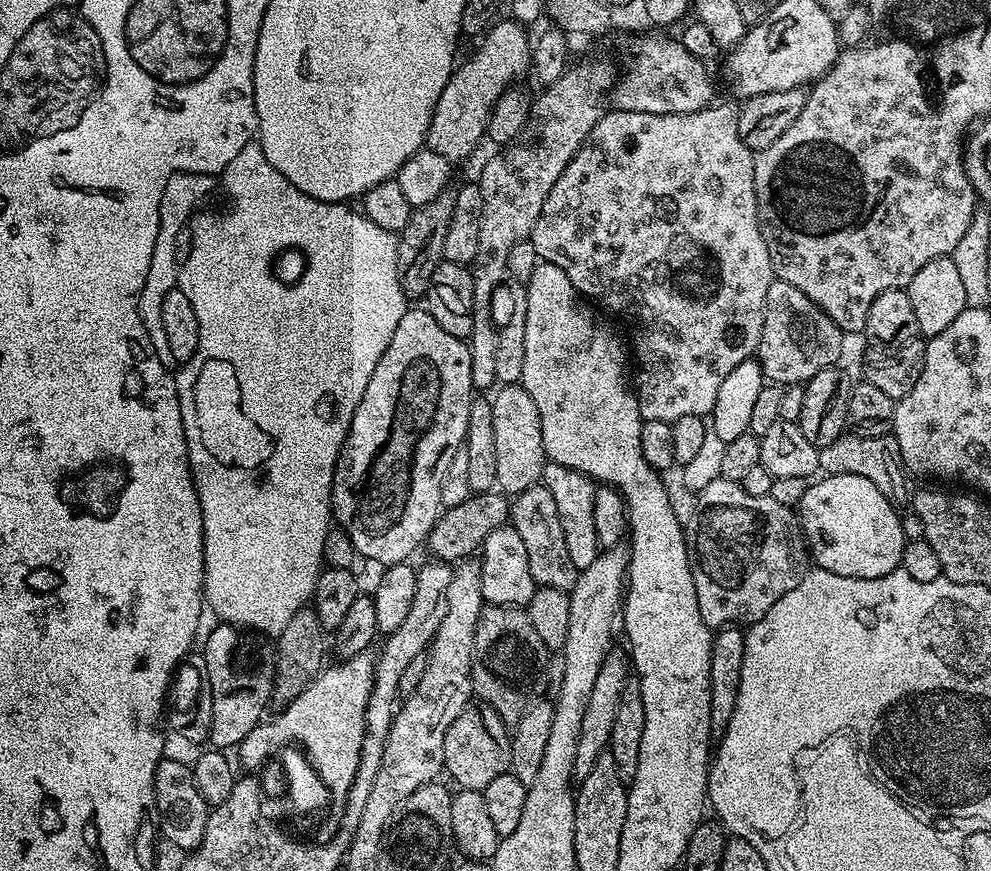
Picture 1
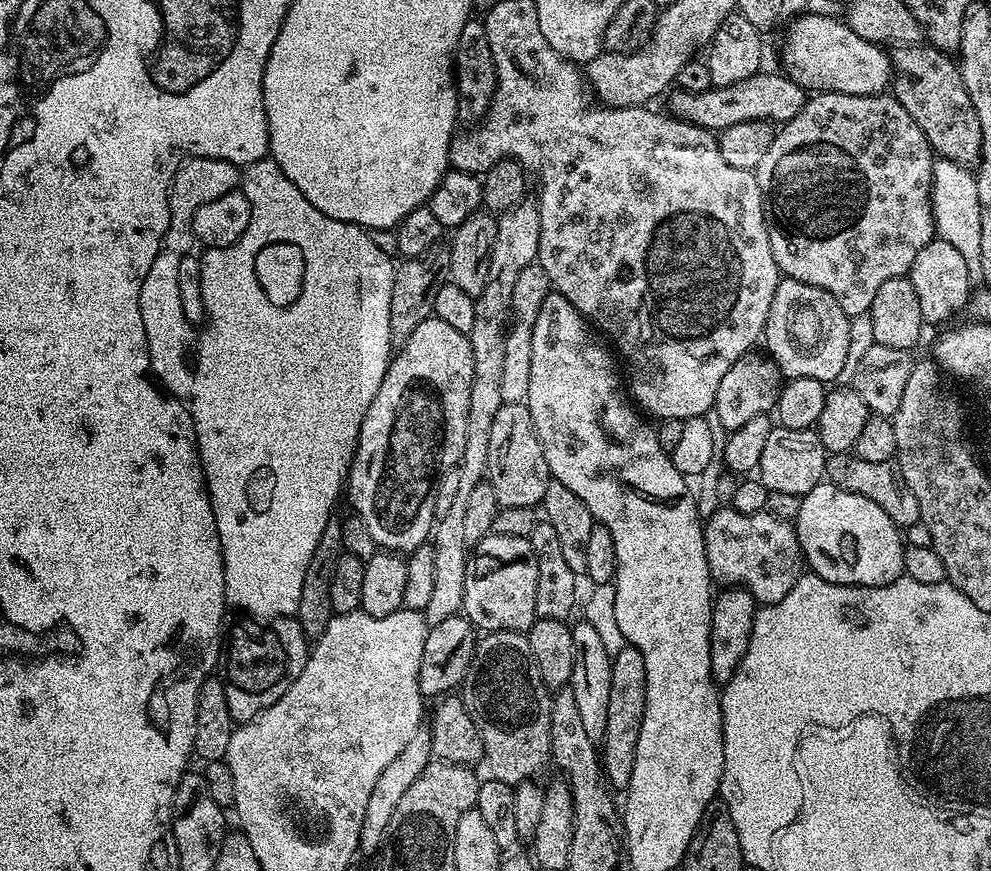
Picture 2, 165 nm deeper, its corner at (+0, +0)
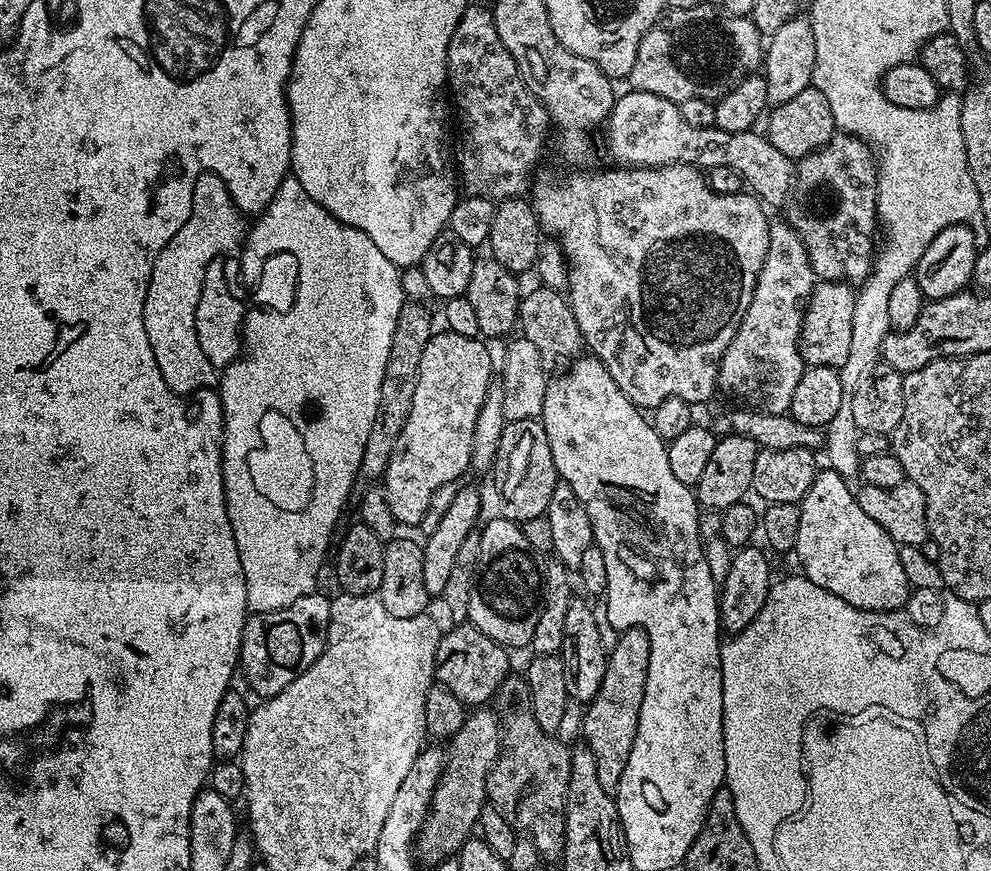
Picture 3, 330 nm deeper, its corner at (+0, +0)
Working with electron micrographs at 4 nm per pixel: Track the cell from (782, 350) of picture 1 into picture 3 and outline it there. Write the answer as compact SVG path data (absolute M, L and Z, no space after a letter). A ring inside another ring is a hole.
M820 280L804 305L804 321L800 327L800 353L808 366L830 366L839 369L850 354L850 338L854 327L853 285L834 280Z

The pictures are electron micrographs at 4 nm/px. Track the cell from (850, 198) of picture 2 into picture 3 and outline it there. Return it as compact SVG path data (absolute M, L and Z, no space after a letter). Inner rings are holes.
M836 134L808 156L801 156L794 164L794 200L800 212L786 216L787 223L802 238L808 251L812 273L820 280L847 282L853 286L863 284L872 273L874 245L878 240L878 217L875 203L870 202L870 190L875 189L878 164L869 145L851 135Z

